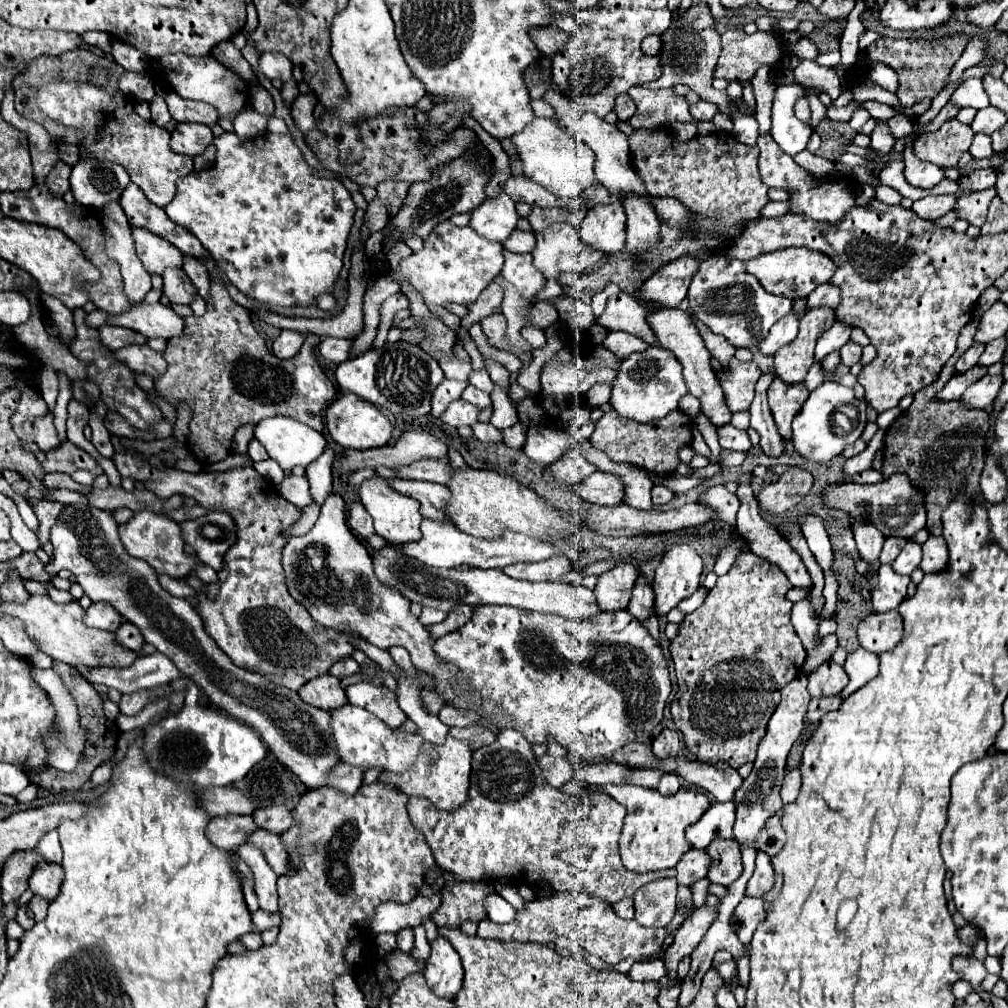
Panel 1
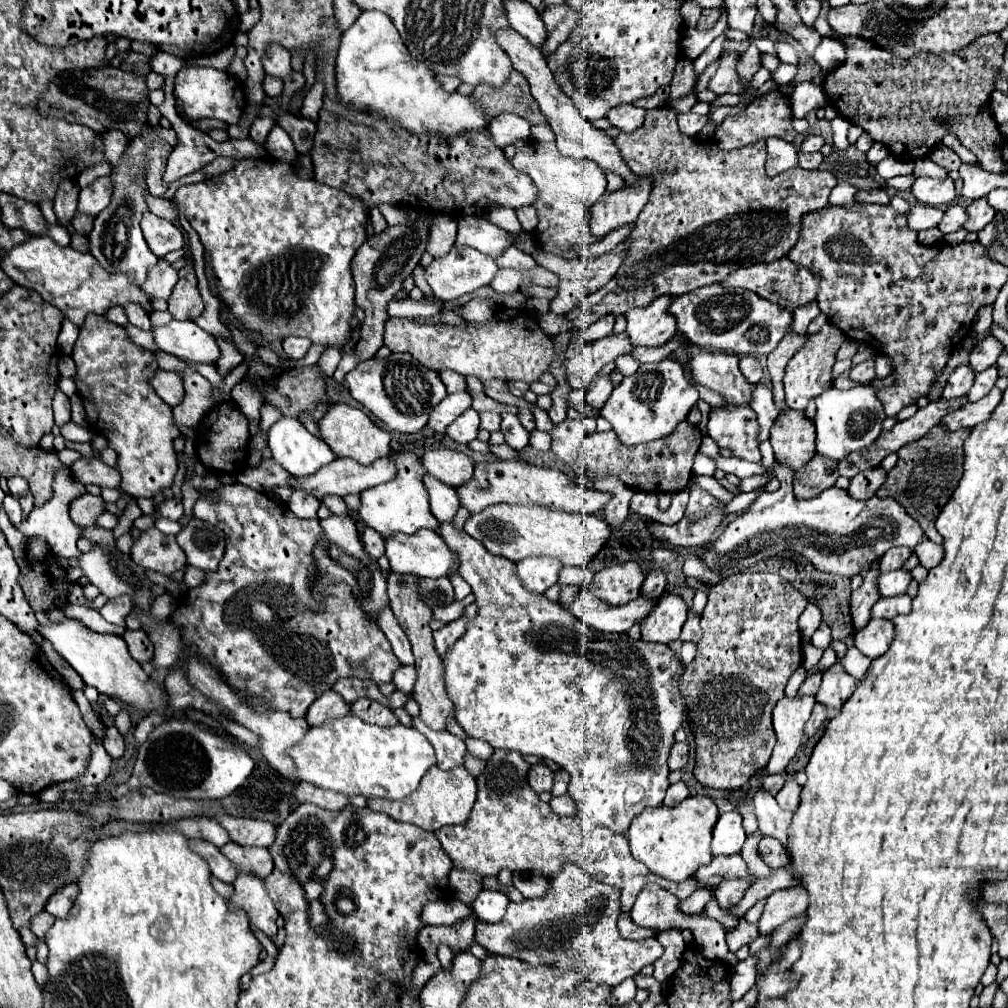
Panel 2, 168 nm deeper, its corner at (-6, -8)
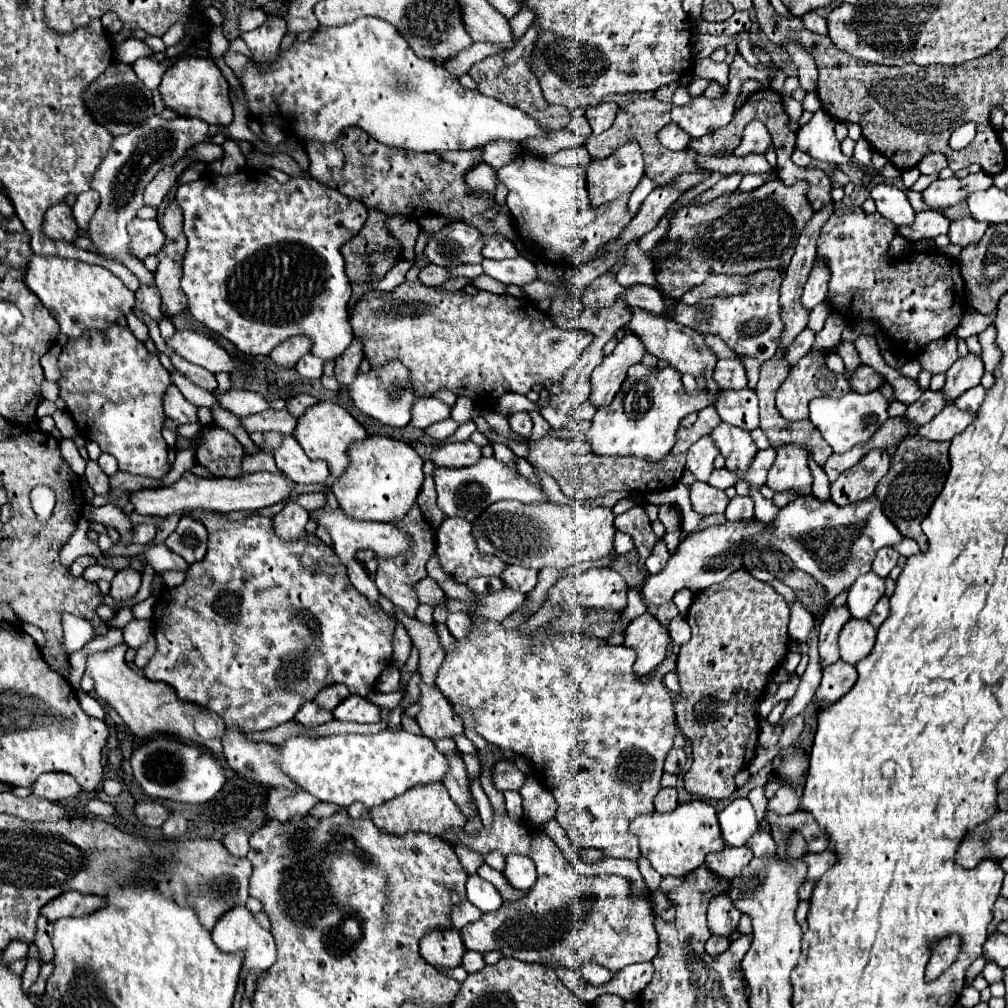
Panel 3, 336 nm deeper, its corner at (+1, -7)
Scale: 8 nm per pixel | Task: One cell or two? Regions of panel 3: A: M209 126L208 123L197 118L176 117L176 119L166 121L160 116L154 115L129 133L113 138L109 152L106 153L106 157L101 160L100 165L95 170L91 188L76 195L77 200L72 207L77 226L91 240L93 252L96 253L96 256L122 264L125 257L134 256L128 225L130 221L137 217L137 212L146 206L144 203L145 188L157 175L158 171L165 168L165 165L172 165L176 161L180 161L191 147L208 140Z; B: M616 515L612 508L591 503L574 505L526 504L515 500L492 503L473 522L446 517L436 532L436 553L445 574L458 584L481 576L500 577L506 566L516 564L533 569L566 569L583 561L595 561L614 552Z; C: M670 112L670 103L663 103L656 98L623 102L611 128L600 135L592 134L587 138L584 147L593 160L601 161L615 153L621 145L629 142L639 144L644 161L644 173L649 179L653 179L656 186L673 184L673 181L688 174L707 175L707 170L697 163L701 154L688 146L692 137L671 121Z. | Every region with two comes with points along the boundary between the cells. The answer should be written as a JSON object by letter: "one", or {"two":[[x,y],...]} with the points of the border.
{"A":{"two":[[90,189],[92,188],[98,194],[99,201],[89,219],[85,232]]},"B":{"two":[[472,522],[471,534],[476,547],[485,554],[497,556],[506,565]]},"C":{"two":[[671,122],[665,124],[656,133],[658,140],[672,151],[688,146]]}}

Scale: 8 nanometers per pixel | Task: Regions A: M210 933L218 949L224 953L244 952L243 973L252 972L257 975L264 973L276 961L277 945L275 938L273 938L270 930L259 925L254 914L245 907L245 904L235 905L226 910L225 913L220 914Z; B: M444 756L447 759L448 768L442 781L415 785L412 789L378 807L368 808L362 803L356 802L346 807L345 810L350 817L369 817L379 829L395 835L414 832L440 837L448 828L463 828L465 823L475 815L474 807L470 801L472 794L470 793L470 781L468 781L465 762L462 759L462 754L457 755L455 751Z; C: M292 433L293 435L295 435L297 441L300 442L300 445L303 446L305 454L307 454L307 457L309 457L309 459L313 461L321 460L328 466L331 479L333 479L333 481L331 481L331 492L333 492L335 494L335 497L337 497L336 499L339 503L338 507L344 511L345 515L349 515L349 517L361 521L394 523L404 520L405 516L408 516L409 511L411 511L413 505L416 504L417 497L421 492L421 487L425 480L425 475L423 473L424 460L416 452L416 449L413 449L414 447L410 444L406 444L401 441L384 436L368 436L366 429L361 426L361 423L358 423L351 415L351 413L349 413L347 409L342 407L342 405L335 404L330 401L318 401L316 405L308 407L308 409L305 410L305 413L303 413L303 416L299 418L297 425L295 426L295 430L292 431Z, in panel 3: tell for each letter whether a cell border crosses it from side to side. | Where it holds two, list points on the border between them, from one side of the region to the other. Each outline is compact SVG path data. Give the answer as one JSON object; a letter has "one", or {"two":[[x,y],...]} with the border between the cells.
{"A":"one","B":{"two":[[442,781],[450,797],[467,820]]},"C":{"two":[[367,435],[363,440],[357,440],[348,448],[349,465],[340,475],[333,479]]}}

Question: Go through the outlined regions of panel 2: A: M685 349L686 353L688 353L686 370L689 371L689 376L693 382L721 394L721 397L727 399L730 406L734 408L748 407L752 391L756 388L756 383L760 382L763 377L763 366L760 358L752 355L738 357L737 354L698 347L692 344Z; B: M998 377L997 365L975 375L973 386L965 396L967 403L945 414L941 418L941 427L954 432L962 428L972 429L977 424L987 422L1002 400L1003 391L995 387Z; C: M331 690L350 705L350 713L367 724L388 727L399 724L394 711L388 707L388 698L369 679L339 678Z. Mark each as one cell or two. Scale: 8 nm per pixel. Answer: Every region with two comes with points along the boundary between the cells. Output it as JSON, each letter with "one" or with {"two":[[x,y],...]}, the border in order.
{"A":{"two":[[741,357],[738,363],[739,371],[754,385]]},"B":{"two":[[994,386],[984,397],[967,403]]},"C":{"two":[[350,705],[359,697],[367,697],[387,707]]}}

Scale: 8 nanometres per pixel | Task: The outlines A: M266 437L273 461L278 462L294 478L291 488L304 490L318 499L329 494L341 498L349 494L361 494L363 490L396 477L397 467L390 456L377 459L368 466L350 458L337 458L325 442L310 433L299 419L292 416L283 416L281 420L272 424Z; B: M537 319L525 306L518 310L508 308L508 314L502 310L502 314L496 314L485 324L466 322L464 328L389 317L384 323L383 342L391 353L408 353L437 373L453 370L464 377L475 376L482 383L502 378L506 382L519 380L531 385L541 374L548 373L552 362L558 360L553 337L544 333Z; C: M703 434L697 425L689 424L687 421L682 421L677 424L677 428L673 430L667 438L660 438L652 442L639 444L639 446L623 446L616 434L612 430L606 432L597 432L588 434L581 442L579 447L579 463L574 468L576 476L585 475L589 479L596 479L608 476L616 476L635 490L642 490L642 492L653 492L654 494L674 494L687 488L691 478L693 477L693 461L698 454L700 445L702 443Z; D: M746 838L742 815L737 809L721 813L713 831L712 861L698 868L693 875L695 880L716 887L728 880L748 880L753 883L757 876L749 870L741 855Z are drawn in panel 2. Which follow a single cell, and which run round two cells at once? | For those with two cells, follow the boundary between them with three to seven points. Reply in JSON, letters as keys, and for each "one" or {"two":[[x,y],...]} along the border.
{"A":{"two":[[335,457],[315,472],[294,478]]},"B":"one","C":"one","D":{"two":[[740,853],[722,854],[713,857]]}}

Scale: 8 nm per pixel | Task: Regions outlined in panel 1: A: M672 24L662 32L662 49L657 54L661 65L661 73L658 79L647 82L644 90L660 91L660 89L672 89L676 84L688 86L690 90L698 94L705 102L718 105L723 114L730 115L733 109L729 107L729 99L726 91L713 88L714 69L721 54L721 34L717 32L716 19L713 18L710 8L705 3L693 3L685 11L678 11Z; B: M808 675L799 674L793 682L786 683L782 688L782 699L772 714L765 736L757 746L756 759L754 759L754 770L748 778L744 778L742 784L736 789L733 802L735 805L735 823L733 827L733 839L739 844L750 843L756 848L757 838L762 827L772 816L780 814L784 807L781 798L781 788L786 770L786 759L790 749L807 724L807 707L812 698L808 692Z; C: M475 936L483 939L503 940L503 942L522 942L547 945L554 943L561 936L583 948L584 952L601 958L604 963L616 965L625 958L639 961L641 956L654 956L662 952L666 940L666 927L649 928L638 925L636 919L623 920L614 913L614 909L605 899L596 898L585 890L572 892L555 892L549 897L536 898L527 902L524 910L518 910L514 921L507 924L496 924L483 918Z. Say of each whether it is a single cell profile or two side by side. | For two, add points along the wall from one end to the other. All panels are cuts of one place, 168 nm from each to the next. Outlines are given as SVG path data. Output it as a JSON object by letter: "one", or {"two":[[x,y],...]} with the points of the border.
{"A":"one","B":"one","C":"one"}

